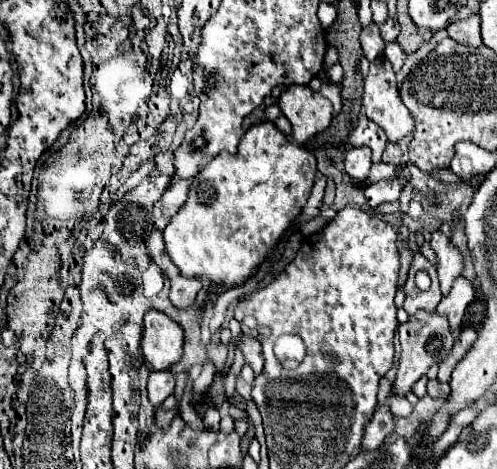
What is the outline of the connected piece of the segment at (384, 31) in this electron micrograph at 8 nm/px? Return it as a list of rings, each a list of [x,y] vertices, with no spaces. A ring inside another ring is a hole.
[[[387,17],[387,21],[381,25],[381,37],[383,37],[383,41],[395,41],[397,35],[399,35],[397,21],[391,19],[391,17]]]

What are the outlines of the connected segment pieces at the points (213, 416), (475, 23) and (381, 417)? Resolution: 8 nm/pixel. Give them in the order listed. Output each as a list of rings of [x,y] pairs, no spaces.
[[[209,405],[207,413],[205,413],[205,417],[203,417],[203,423],[205,423],[205,429],[215,431],[215,433],[219,431],[219,411],[217,411],[215,405]]]
[[[471,15],[463,21],[457,21],[453,25],[447,27],[447,33],[453,41],[461,43],[461,45],[471,45],[471,47],[479,47],[481,41],[481,31],[479,31],[479,17]]]
[[[389,401],[377,403],[373,417],[371,417],[369,425],[365,427],[365,437],[361,439],[359,451],[367,453],[367,451],[381,449],[383,441],[393,433],[393,427],[395,427],[395,415],[391,413]]]

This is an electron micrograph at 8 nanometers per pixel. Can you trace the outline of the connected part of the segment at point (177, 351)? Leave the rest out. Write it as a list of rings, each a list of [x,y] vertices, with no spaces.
[[[147,311],[141,333],[141,355],[153,371],[169,369],[183,355],[183,329],[161,311]]]

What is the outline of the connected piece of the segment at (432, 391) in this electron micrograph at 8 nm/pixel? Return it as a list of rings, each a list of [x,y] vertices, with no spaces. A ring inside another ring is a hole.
[[[429,379],[429,383],[427,383],[427,393],[431,395],[431,397],[447,397],[449,395],[449,385],[447,383],[441,383],[441,381],[437,381],[437,379]]]

